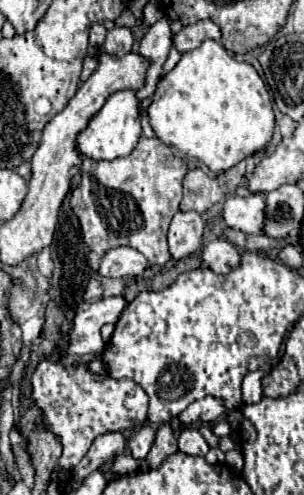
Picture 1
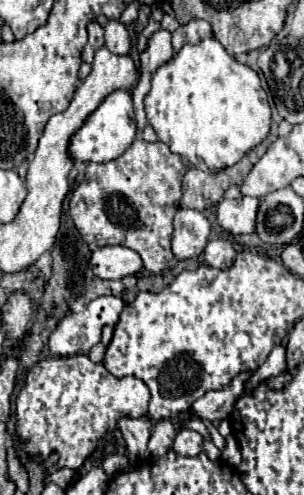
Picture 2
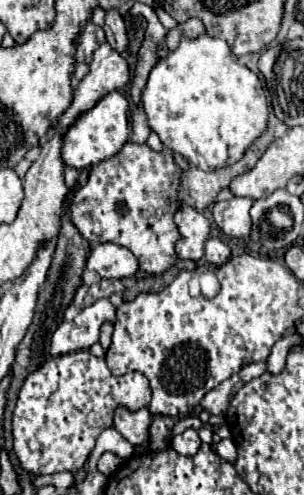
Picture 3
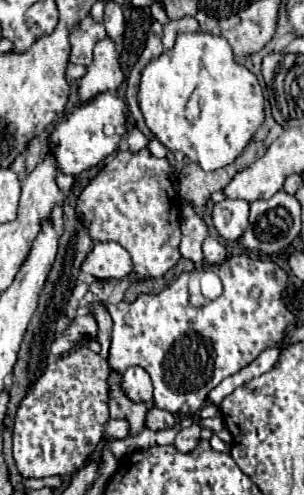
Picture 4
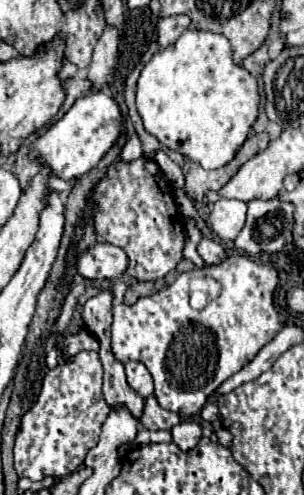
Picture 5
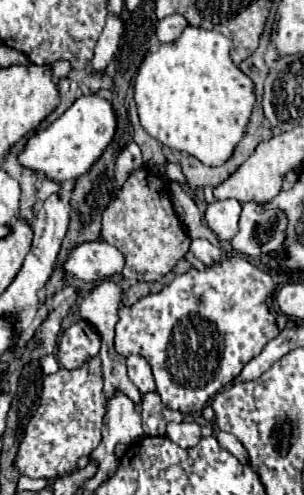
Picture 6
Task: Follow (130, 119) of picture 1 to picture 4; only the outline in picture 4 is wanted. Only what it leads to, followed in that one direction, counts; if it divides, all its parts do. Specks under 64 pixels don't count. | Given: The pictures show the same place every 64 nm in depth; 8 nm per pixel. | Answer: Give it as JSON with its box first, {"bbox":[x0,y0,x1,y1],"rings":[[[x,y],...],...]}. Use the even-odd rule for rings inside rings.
{"bbox":[48,92,126,176],"rings":[[[102,92],[92,100],[78,104],[72,112],[68,112],[48,136],[50,152],[56,156],[56,166],[62,174],[78,176],[84,170],[90,170],[106,156],[114,154],[120,138],[126,132],[126,104],[122,98]]]}

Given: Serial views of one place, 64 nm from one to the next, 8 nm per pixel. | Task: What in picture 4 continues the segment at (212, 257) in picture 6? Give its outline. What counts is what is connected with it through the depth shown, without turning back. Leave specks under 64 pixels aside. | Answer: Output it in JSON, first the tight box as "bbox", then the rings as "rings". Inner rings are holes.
{"bbox":[202,238,226,264],"rings":[[[206,238],[204,240],[202,252],[204,252],[206,264],[222,264],[226,260],[226,248],[214,238]]]}

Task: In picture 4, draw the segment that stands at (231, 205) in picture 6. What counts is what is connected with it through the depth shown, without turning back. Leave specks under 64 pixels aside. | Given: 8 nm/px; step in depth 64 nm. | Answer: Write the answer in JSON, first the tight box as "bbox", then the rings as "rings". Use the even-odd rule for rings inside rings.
{"bbox":[212,200,248,240],"rings":[[[222,200],[212,210],[214,228],[226,240],[238,240],[248,226],[248,202],[246,200]]]}

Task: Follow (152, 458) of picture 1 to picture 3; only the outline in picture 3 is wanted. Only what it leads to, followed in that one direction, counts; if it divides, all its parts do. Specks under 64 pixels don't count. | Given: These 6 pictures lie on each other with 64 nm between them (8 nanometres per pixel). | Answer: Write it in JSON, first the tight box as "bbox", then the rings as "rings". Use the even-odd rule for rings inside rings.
{"bbox":[150,416,172,450],"rings":[[[152,416],[152,422],[150,422],[150,438],[152,438],[152,444],[150,444],[150,450],[162,450],[166,448],[166,438],[170,436],[172,432],[172,418],[170,416]]]}

